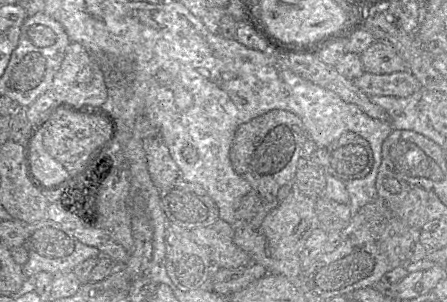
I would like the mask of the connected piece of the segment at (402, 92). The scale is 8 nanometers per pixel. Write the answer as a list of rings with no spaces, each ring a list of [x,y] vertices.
[[[405,69],[391,74],[363,72],[353,80],[354,85],[367,96],[408,97],[421,87],[413,74]]]

